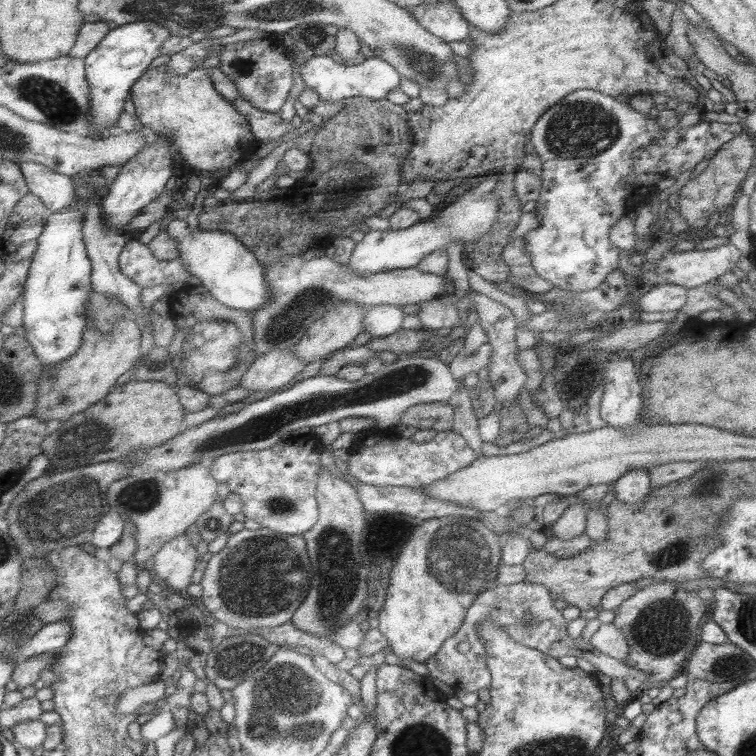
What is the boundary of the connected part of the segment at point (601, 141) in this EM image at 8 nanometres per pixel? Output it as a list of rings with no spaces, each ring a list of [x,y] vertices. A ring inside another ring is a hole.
[[[584,88],[584,90],[574,90],[574,92],[569,92],[564,98],[555,102],[554,106],[550,106],[550,108],[538,118],[538,122],[534,124],[531,133],[530,143],[534,149],[536,149],[535,155],[540,156],[540,159],[542,159],[543,162],[541,175],[542,191],[538,201],[535,202],[536,206],[533,210],[535,217],[539,221],[539,226],[536,229],[529,230],[523,236],[523,239],[526,242],[526,249],[528,249],[530,259],[532,259],[531,266],[534,268],[536,274],[539,278],[550,280],[555,288],[570,290],[572,293],[598,288],[611,272],[618,269],[618,261],[620,260],[620,249],[614,246],[614,244],[610,244],[609,234],[611,228],[624,215],[628,215],[631,211],[636,211],[641,205],[647,204],[646,200],[654,191],[656,191],[656,186],[661,180],[678,179],[682,173],[693,171],[693,169],[696,168],[696,165],[700,164],[704,159],[712,159],[723,145],[726,145],[730,140],[745,131],[742,123],[722,124],[722,122],[706,120],[704,116],[696,126],[684,128],[684,126],[681,126],[679,123],[674,128],[666,130],[666,128],[660,128],[660,126],[658,126],[658,120],[650,118],[649,113],[642,114],[642,112],[636,112],[630,103],[620,102],[620,100],[616,100],[616,97],[602,94],[599,90],[586,90],[586,88]]]

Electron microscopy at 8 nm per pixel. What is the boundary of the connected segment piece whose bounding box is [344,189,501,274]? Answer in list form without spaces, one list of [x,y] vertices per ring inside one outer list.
[[[472,189],[468,190],[458,201],[450,204],[434,218],[421,220],[402,230],[368,229],[344,266],[360,274],[416,267],[426,255],[436,250],[447,249],[452,241],[458,240],[464,246],[464,242],[470,243],[488,234],[497,220],[500,209],[501,204],[496,194],[490,192],[482,197],[476,197]]]

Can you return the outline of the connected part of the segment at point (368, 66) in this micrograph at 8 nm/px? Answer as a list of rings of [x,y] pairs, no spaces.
[[[316,55],[307,62],[297,66],[305,85],[315,90],[324,101],[340,101],[355,96],[370,97],[373,99],[386,98],[390,90],[399,86],[401,76],[399,72],[386,61],[370,58],[358,65],[342,65],[328,55]]]

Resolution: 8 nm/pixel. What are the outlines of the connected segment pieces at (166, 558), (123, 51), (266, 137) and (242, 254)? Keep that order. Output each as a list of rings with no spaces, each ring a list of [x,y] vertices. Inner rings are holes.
[[[181,534],[176,538],[171,538],[155,554],[152,575],[157,581],[164,582],[165,587],[184,592],[191,585],[192,574],[194,574],[195,569],[194,566],[196,566],[198,560],[196,546],[190,542],[190,539],[185,534]]]
[[[141,20],[122,26],[113,26],[108,34],[85,58],[85,71],[90,85],[90,127],[98,135],[104,133],[114,123],[118,124],[120,113],[124,111],[126,96],[132,85],[149,68],[151,62],[161,55],[164,42],[170,38],[168,27],[153,20]]]
[[[241,96],[231,100],[231,104],[248,121],[250,131],[256,141],[278,142],[293,128],[292,124],[284,123],[281,112],[274,114],[262,111]]]
[[[176,217],[166,232],[178,245],[182,265],[192,276],[199,278],[201,284],[222,304],[230,308],[252,312],[269,299],[262,264],[241,240],[231,232],[213,230],[190,230],[185,217]]]

